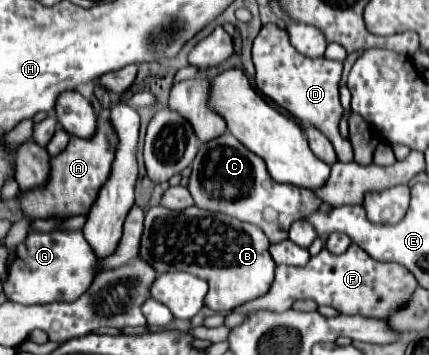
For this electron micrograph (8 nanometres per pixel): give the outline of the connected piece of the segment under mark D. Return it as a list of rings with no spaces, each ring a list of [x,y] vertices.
[[[276,24],[262,26],[252,46],[252,60],[256,66],[256,80],[254,80],[256,88],[268,98],[272,98],[278,106],[288,110],[292,116],[296,116],[298,120],[310,122],[320,132],[324,132],[332,142],[340,162],[352,162],[352,144],[346,142],[338,132],[338,122],[344,112],[338,98],[342,62],[330,60],[326,56],[310,58],[298,54],[298,50],[294,50],[294,46],[290,44],[288,32],[278,28]]]

